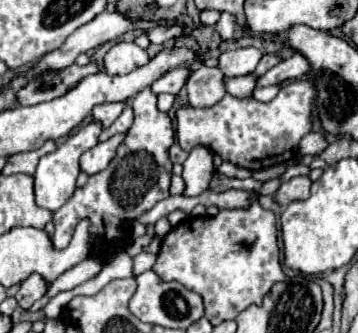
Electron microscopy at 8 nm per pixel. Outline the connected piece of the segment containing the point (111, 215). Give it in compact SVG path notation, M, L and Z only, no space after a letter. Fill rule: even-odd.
M150 87L136 93L132 99L134 109L134 123L128 129L122 145L118 147L110 165L92 175L86 187L76 189L74 195L54 213L56 231L52 235L52 247L64 249L76 225L82 219L90 221L90 237L92 237L92 255L104 259L106 253L126 249L126 241L130 241L130 227L128 223L140 217L142 213L150 211L160 199L170 195L170 179L172 179L172 161L170 161L170 147L176 141L174 121L168 113L158 109L158 99L150 91Z

